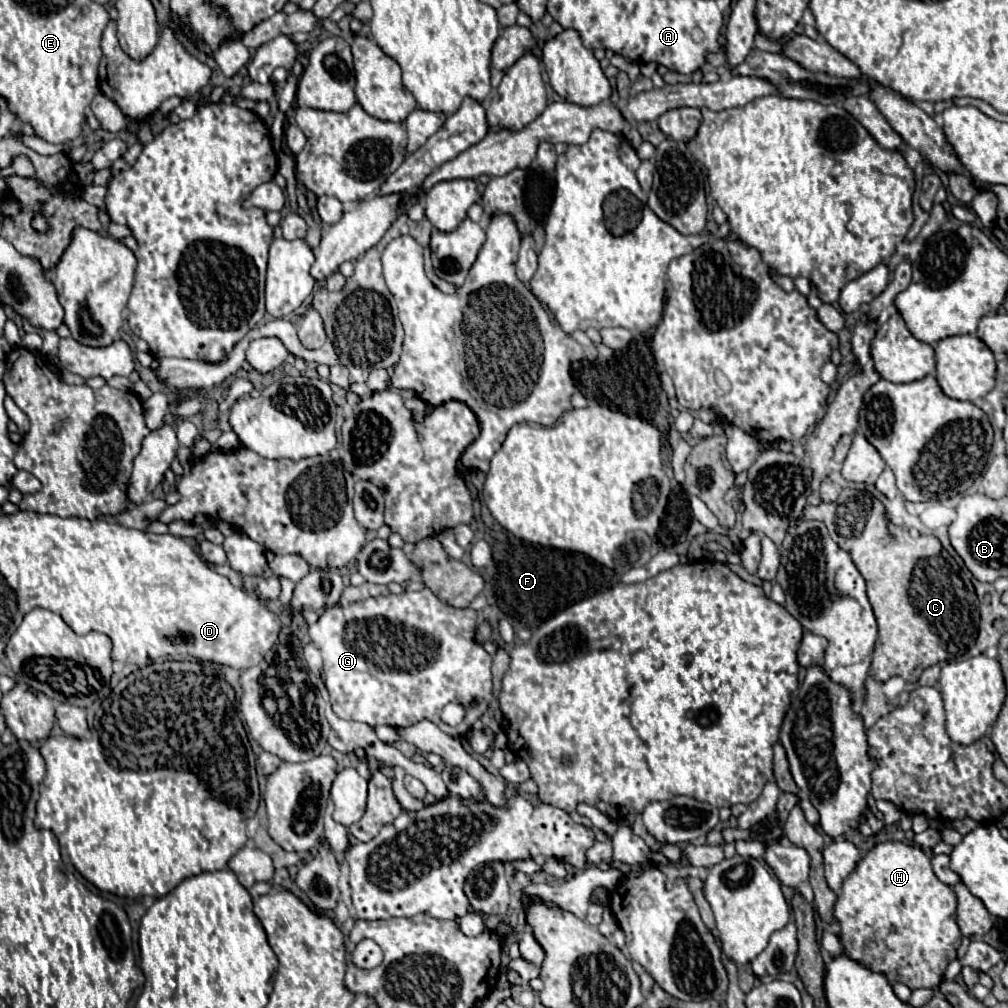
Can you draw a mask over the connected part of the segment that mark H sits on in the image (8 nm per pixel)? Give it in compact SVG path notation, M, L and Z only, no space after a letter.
M898 841L880 843L860 859L856 871L842 885L834 907L834 917L842 927L840 939L844 953L850 959L860 961L872 971L884 973L890 983L900 981L910 989L938 987L948 963L956 959L956 951L962 939L962 933L956 925L954 889L934 875L930 857L920 847L904 845Z

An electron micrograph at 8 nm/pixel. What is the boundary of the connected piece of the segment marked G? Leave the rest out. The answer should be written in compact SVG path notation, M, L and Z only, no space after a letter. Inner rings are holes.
M430 589L422 591L404 591L400 595L386 595L386 597L370 597L364 603L352 605L352 615L340 605L326 609L320 619L310 625L308 635L312 643L322 651L324 659L324 681L330 691L332 709L342 719L362 721L368 725L390 725L390 727L406 727L422 719L430 719L440 729L456 739L466 737L472 729L474 721L484 715L492 701L492 675L490 665L492 657L484 651L482 643L476 641L476 617L478 613L470 607L456 609L444 601L440 601ZM480 699L478 707L466 713L464 721L454 729L440 719L436 713L450 701L470 703Z

